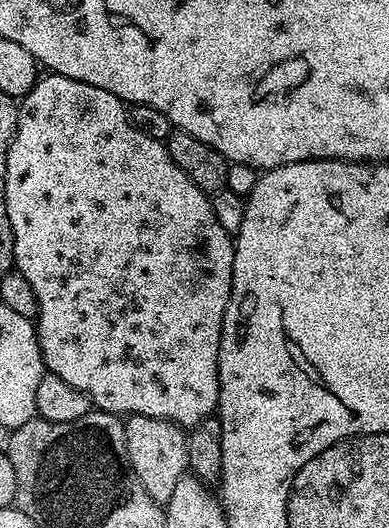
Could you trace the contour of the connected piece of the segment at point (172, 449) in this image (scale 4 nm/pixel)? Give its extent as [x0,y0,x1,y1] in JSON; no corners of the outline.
[124,415,189,505]

